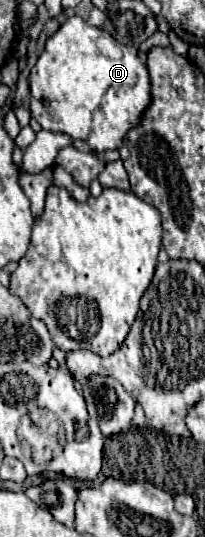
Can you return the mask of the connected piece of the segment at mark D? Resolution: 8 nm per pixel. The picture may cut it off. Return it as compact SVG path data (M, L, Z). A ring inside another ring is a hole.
M70 16L44 44L44 52L30 72L30 110L44 130L64 132L74 140L84 140L92 150L106 152L120 148L124 134L138 124L142 112L150 104L150 76L136 52L118 44L102 28L90 26L80 16ZM98 40L106 40L100 48Z

